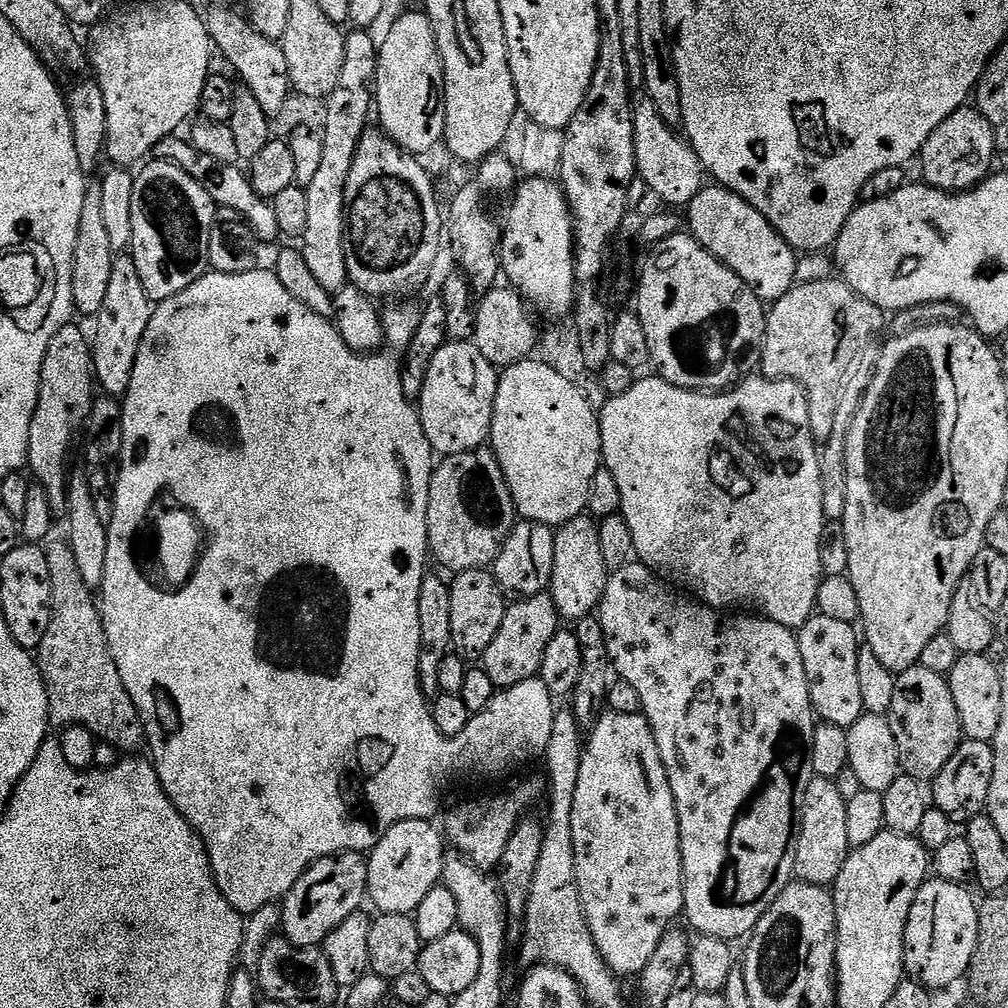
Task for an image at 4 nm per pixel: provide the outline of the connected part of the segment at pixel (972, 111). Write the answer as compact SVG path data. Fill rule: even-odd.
M965 106L946 118L930 134L922 149L922 160L923 156L923 179L929 188L949 194L967 192L987 180L993 171L992 159L998 156L994 130L975 107Z

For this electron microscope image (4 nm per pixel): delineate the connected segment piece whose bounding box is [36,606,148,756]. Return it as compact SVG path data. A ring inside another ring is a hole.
M65 606L60 612L52 612L52 617L56 620L51 622L52 631L48 632L52 646L41 643L36 652L36 661L47 688L49 725L54 728L84 725L94 737L118 746L126 751L126 754L140 756L147 753L148 736L145 734L144 724L122 684L121 675L118 674L118 668L109 652L108 639L105 638L104 624L99 611L88 612L88 608L70 610Z

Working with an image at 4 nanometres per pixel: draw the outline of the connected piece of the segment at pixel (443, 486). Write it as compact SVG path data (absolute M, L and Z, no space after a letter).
M485 446L475 452L464 453L445 459L444 464L432 474L430 498L428 499L428 550L433 561L436 560L452 574L468 574L480 570L483 564L491 565L500 548L511 534L518 520L518 513L512 495L508 489L506 478L502 474L502 466L498 462L491 447Z

